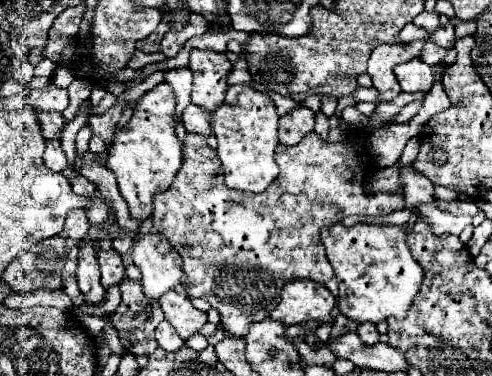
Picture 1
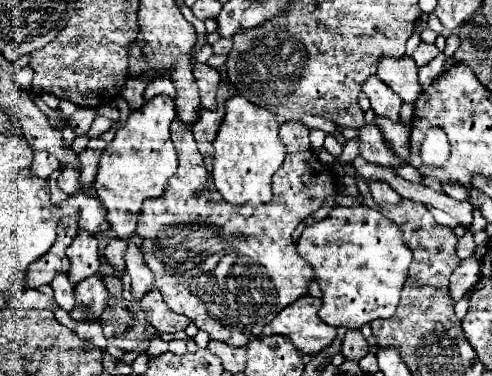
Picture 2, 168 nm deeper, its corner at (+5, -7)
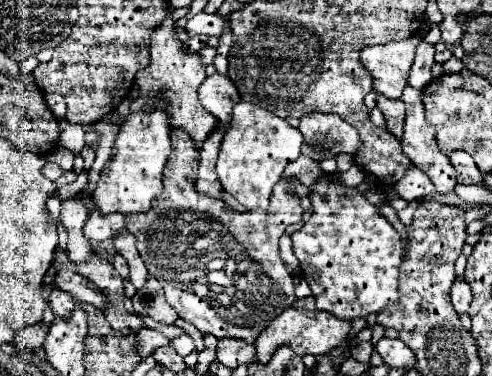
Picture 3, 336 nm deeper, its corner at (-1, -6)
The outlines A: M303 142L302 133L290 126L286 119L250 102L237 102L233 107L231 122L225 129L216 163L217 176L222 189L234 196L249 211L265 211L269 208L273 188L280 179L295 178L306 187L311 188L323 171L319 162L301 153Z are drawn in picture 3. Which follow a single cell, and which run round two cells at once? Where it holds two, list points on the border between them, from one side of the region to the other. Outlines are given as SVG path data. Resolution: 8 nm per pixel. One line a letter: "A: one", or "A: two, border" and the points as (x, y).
A: two, border (301, 153), (283, 170), (281, 173), (282, 177)

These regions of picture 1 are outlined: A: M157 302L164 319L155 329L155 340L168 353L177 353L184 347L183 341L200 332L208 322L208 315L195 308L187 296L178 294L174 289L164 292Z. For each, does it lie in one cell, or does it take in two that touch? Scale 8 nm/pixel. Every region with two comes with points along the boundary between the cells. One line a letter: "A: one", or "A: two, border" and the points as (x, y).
A: two, border (164, 319), (174, 329), (183, 340)

